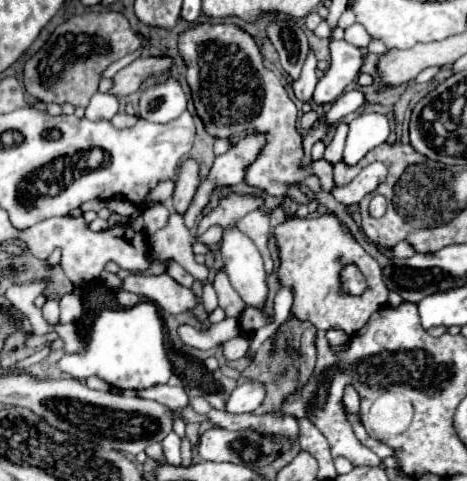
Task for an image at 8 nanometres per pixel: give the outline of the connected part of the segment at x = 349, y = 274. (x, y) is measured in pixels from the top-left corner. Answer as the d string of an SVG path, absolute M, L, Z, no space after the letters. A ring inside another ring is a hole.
M346 264L340 272L340 288L350 296L360 296L366 290L366 278L356 264Z

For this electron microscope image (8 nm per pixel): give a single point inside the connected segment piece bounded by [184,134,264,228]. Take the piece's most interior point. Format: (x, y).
(228, 170)

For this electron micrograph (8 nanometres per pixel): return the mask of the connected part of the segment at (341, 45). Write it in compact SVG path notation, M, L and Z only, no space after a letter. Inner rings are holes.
M330 38L330 54L332 54L330 68L320 78L314 92L314 102L318 106L332 104L338 96L342 96L348 84L356 80L364 60L360 48L348 44L346 40L336 40L336 38Z

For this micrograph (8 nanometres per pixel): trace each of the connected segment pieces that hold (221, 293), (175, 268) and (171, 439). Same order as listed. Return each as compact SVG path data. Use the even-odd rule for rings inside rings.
M218 270L218 272L216 272L214 290L216 290L216 294L218 294L220 308L226 312L226 316L238 318L238 316L240 316L240 312L246 308L246 304L244 304L244 300L238 296L238 292L230 286L228 276L226 276L226 272L224 272L224 270Z
M174 260L168 262L168 266L166 266L166 274L168 274L170 278L174 278L178 284L186 286L186 288L190 288L192 282L194 282L194 278L192 278L192 276L190 276L178 262L174 262Z
M170 432L162 440L162 448L164 448L164 456L170 464L180 464L180 438L178 438L178 434Z

